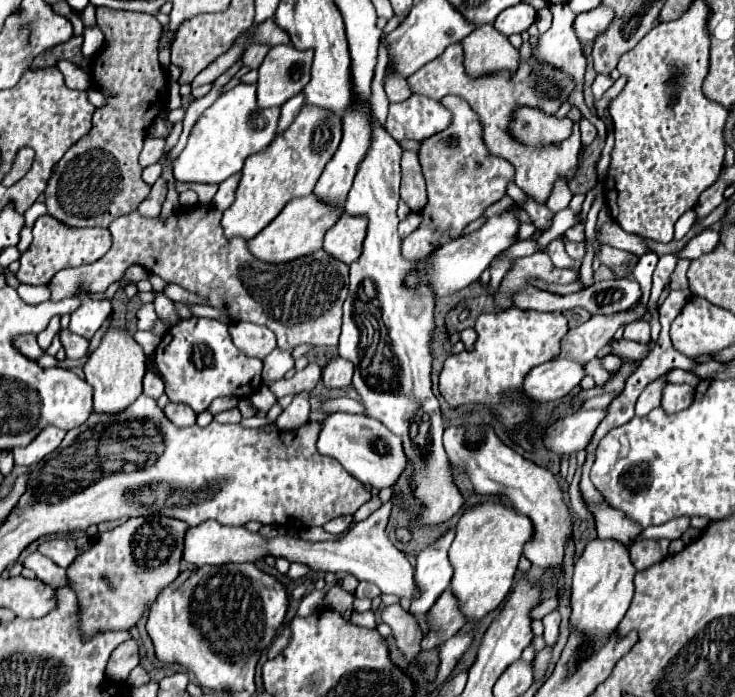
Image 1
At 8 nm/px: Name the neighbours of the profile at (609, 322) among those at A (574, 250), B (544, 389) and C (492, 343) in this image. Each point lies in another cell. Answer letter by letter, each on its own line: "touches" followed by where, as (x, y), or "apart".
A: apart
B: touches (571, 359)
C: touches (561, 342)

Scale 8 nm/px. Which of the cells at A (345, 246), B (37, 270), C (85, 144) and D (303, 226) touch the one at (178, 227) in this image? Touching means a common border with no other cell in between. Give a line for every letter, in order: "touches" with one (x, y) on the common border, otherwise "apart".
A: touches (334, 257)
B: touches (87, 264)
C: touches (119, 216)
D: touches (278, 262)

